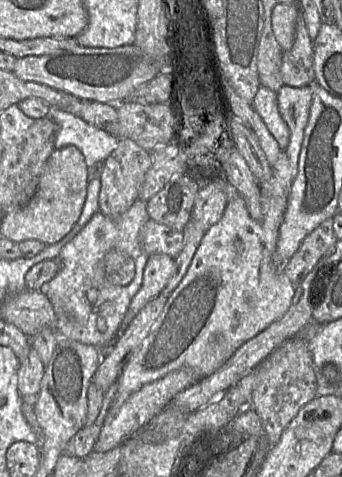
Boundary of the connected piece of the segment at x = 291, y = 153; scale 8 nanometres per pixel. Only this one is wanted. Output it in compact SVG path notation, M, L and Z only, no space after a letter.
M283 85L277 94L277 103L279 113L282 119L287 124L290 137L289 144L286 149L281 150L281 154L279 159L276 161L274 165L272 165L272 175L271 178L265 184L260 184L262 186L262 206L263 206L263 219L261 221L256 221L252 219L247 211L245 202L241 195L236 191L234 187L230 184L227 185L227 205L222 215L222 218L213 226L211 226L203 235L200 245L191 261L191 264L181 280L178 286L173 290L173 292L168 297L165 306L155 321L154 325L151 328L148 336L143 340L137 351L133 354L133 356L126 363L123 368L119 378L118 378L118 389L117 389L117 397L118 396L130 396L132 393L138 391L144 385L157 381L167 374L182 369L190 369L194 373L198 375L198 379L201 380L207 376L212 375L218 369L220 369L236 352L236 350L241 347L245 342L255 337L257 334L266 329L271 323L280 319L289 309L292 299L295 293L296 285L293 284L288 276L282 270L283 265L278 265L274 258L274 251L276 248L277 238L278 238L278 230L279 226L283 219L283 214L287 205L287 198L290 191L291 183L296 175L297 167L298 167L298 159L301 151L301 146L304 137L304 129L307 125L312 101L312 86L304 86L304 87L291 87L288 85Z

